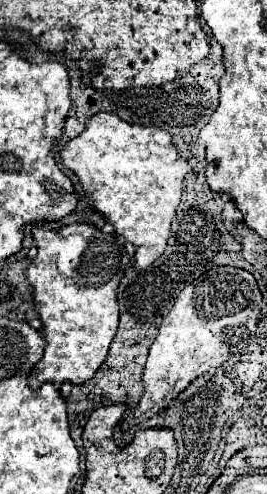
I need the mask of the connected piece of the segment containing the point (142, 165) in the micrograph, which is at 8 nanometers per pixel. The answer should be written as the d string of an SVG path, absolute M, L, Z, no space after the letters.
M97 113L87 121L85 131L61 149L61 161L69 171L77 175L79 183L83 185L87 203L95 207L105 217L105 221L109 221L115 227L117 235L125 237L129 243L135 245L135 269L147 269L165 249L169 225L181 201L183 177L191 171L173 147L171 135L155 127L131 125L115 117L113 113Z

